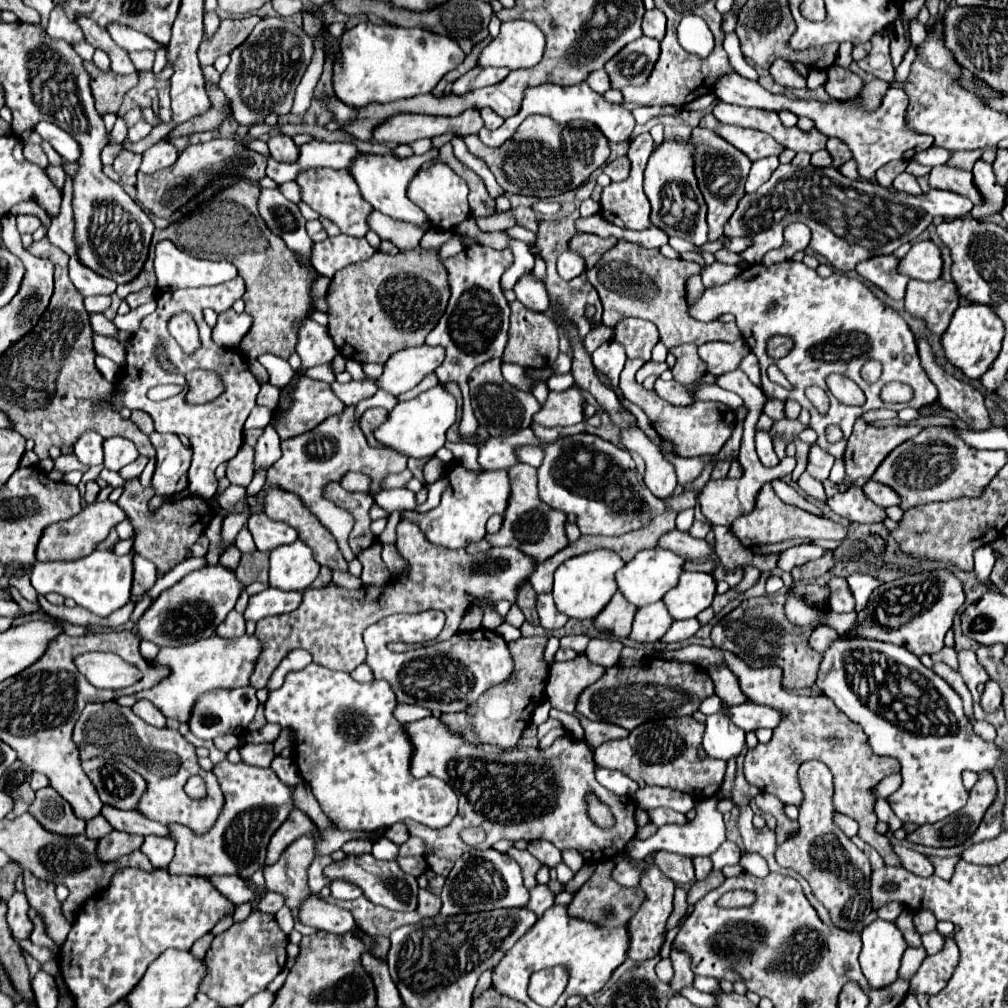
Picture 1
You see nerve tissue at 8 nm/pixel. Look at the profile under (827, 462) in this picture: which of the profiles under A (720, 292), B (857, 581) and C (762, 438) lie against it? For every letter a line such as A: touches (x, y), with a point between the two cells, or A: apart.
A: touches (825, 450)
B: apart
C: apart

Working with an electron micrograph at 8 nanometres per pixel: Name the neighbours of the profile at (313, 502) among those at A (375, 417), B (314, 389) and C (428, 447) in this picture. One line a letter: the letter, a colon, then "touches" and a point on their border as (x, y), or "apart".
A: touches (365, 438)
B: touches (316, 425)
C: touches (396, 451)

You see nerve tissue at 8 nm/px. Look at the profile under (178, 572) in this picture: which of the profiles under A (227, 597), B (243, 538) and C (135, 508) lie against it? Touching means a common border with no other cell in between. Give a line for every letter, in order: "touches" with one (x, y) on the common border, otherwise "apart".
A: touches (182, 577)
B: apart
C: touches (173, 566)

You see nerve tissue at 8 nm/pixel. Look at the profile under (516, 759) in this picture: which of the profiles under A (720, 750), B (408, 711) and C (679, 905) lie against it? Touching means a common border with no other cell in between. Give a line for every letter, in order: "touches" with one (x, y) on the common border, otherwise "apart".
A: apart
B: touches (416, 720)
C: apart

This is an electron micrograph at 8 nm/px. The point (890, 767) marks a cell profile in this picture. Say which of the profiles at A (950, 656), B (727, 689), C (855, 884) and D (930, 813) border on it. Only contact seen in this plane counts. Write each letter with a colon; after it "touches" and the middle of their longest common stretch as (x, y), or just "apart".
A: apart
B: touches (734, 676)
C: touches (831, 779)
D: touches (863, 731)

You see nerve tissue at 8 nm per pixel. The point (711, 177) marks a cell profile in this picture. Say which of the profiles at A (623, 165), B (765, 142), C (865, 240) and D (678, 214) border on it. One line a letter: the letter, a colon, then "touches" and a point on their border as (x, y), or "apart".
A: apart
B: touches (726, 141)
C: touches (732, 214)
D: touches (699, 188)

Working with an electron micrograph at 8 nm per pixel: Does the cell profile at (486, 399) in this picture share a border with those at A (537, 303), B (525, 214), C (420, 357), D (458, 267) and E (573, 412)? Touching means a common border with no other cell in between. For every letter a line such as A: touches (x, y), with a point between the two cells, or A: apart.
A: apart
B: apart
C: apart
D: touches (469, 388)
E: touches (535, 413)

